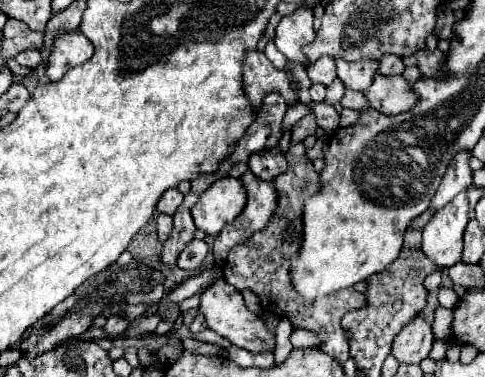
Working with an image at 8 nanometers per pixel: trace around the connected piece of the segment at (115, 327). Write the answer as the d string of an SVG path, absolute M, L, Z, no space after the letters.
M110 316L110 318L106 320L106 324L104 324L104 334L106 334L108 338L116 338L118 334L126 332L128 326L130 326L130 322L128 322L126 318L122 318L122 316Z

